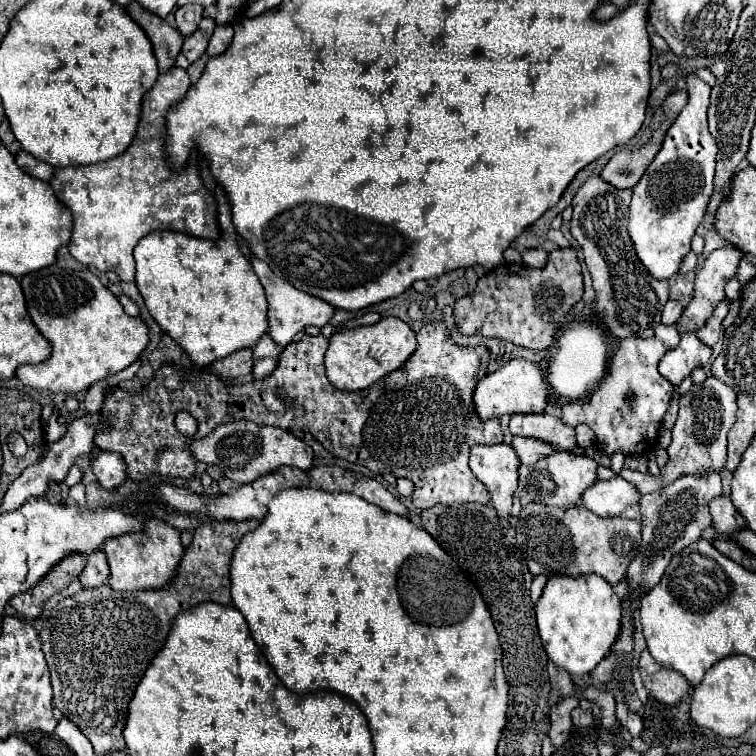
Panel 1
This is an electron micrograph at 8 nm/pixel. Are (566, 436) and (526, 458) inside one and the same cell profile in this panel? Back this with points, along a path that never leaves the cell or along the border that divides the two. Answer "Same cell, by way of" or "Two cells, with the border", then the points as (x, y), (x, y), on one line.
Two cells, with the border (514, 437), (524, 436), (532, 439), (543, 440), (543, 442), (554, 444), (558, 448), (558, 450)

